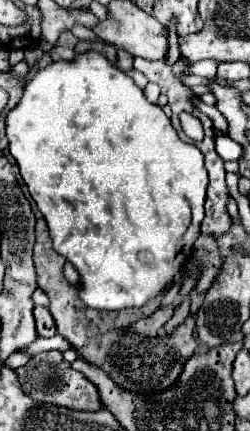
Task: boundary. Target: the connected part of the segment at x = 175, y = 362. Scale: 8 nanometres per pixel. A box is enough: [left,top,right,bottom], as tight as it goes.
[33,215,199,393]

